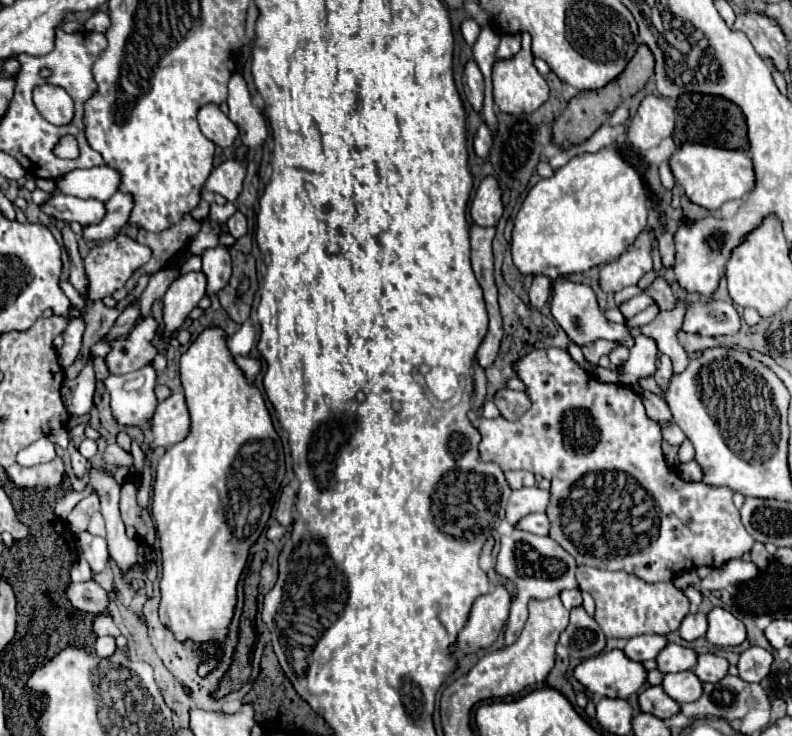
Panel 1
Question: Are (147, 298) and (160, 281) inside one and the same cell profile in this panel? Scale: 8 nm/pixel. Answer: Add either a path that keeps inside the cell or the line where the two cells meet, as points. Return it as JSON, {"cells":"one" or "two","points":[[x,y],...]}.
{"cells":"one","points":[[152,289]]}

